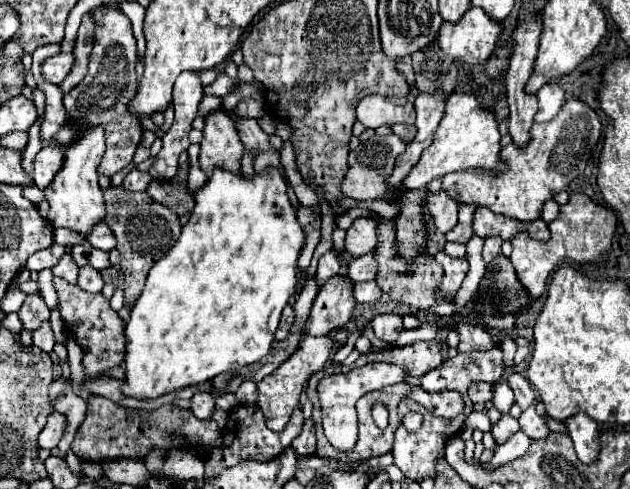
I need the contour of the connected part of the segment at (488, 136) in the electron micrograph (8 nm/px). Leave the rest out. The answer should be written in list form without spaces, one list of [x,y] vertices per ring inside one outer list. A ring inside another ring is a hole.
[[[453,91],[451,97],[447,99],[445,117],[441,119],[435,131],[433,143],[423,151],[417,165],[403,179],[403,185],[407,189],[423,189],[435,177],[445,177],[453,171],[463,171],[469,167],[501,173],[507,169],[507,163],[499,155],[501,151],[499,141],[501,135],[499,135],[495,113],[491,109],[485,109],[475,95],[465,91]]]

